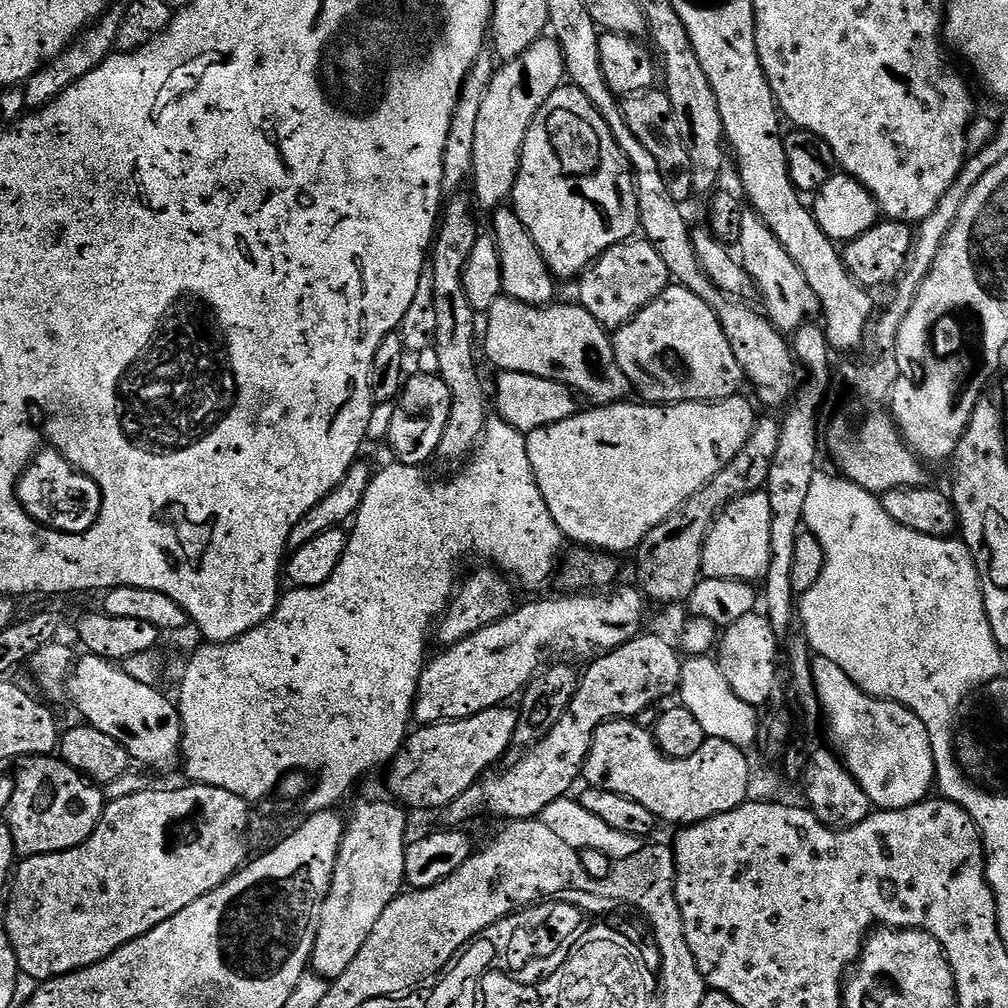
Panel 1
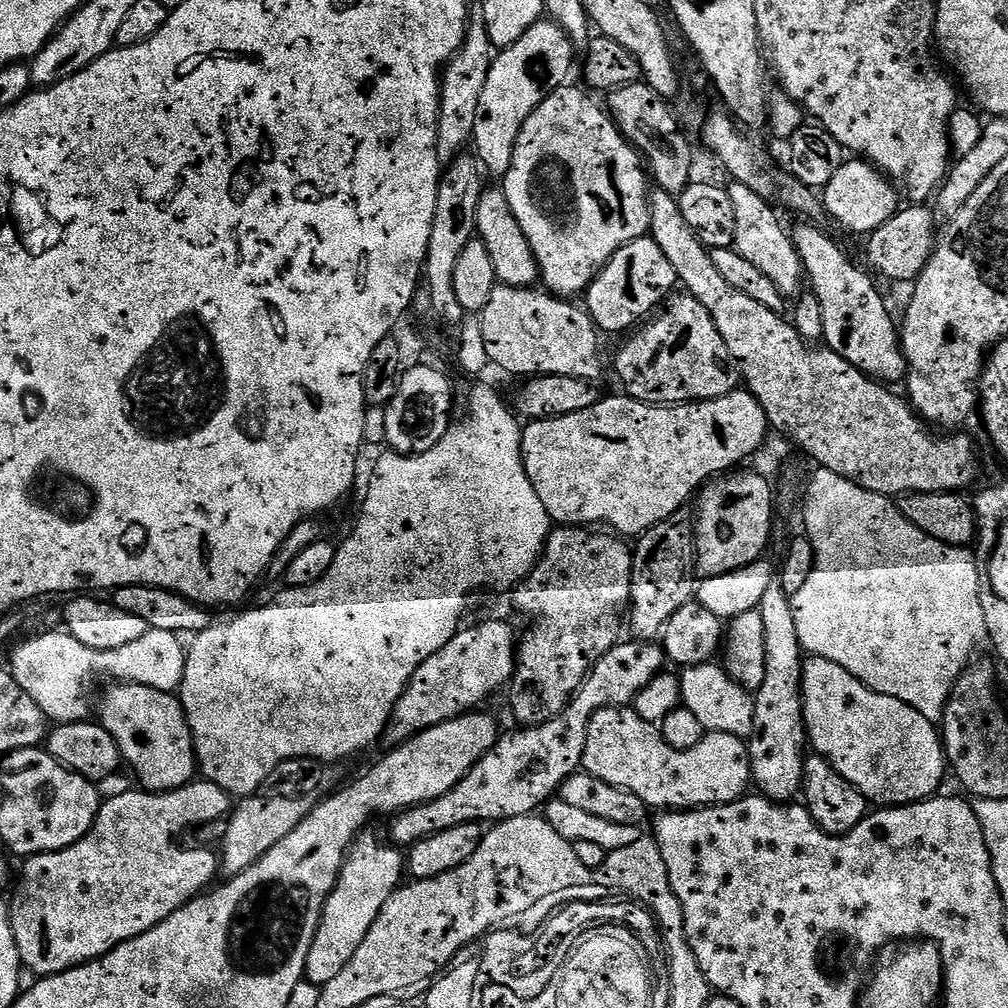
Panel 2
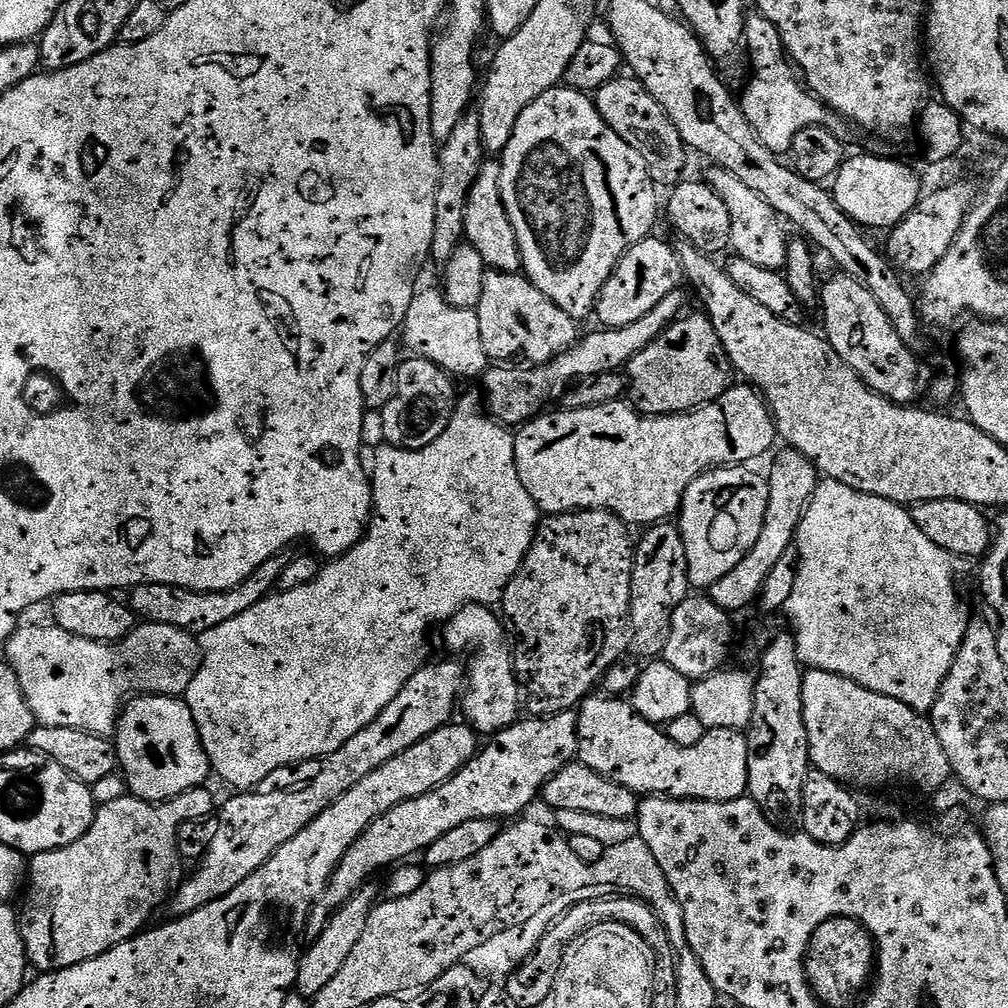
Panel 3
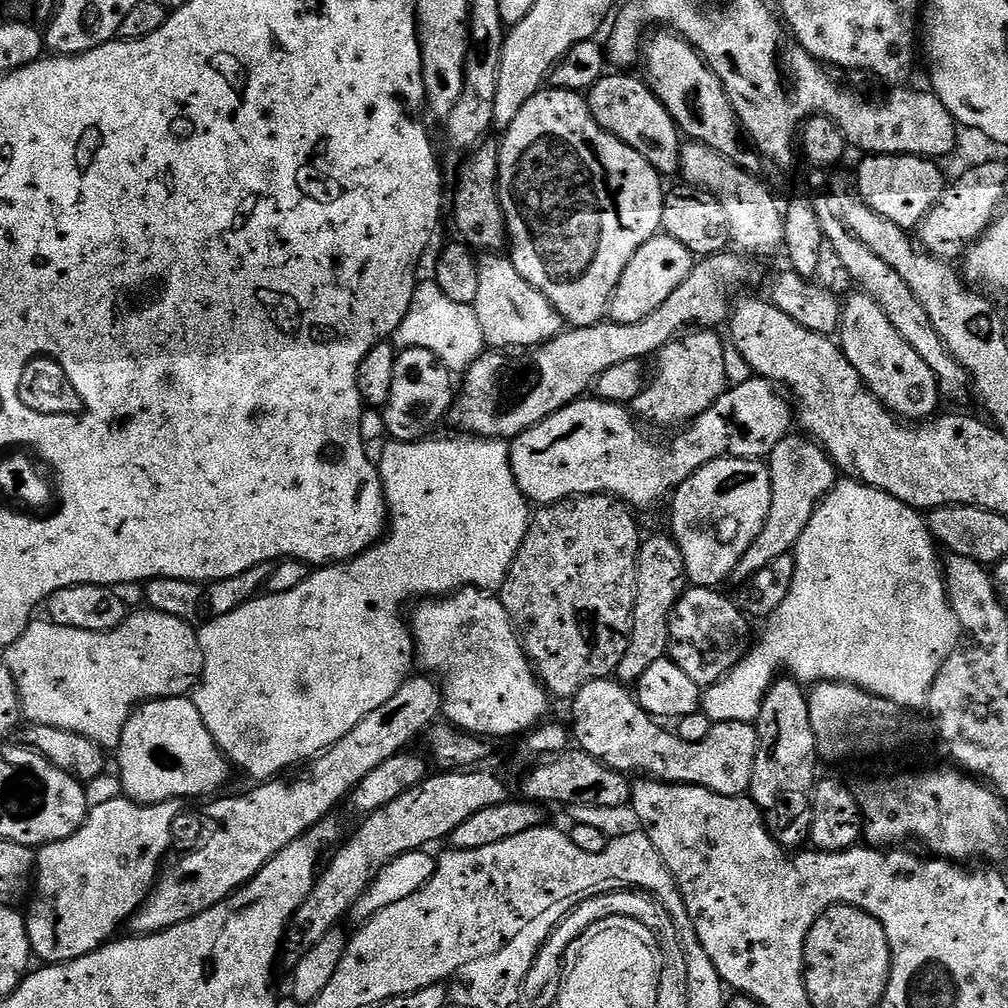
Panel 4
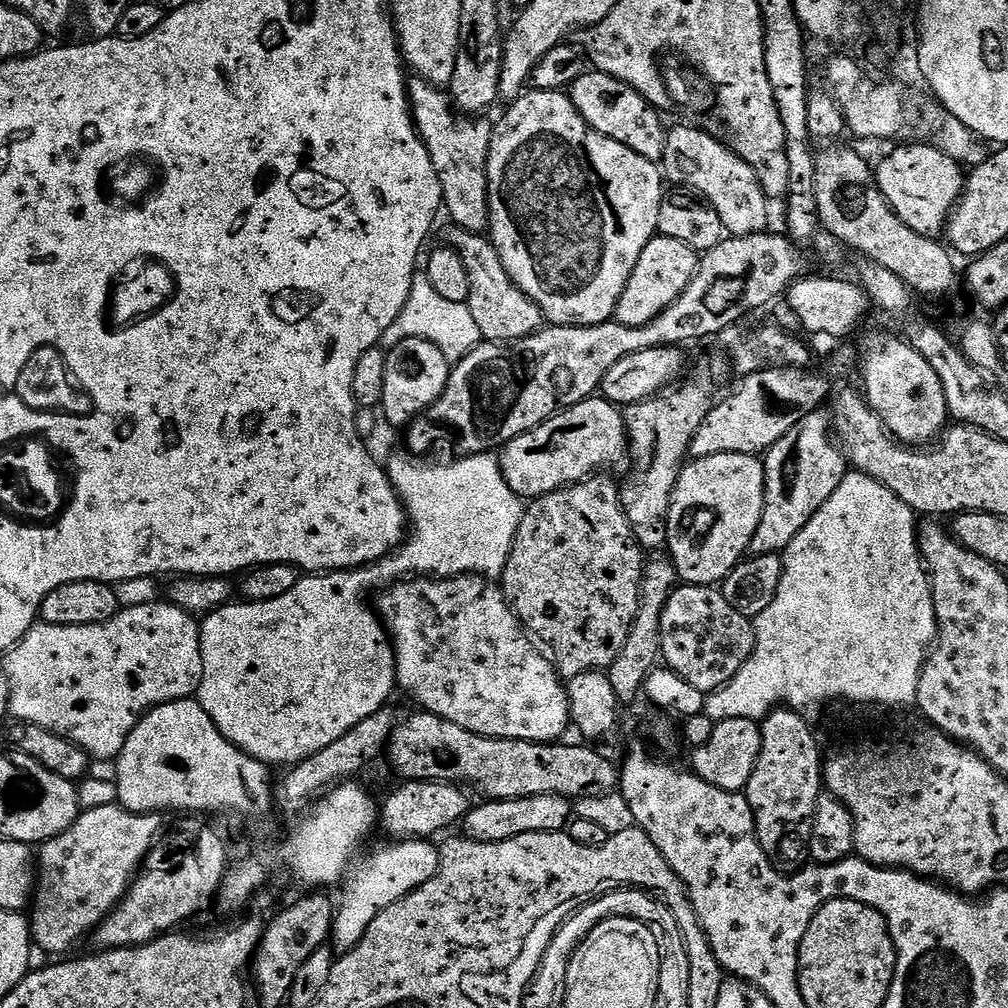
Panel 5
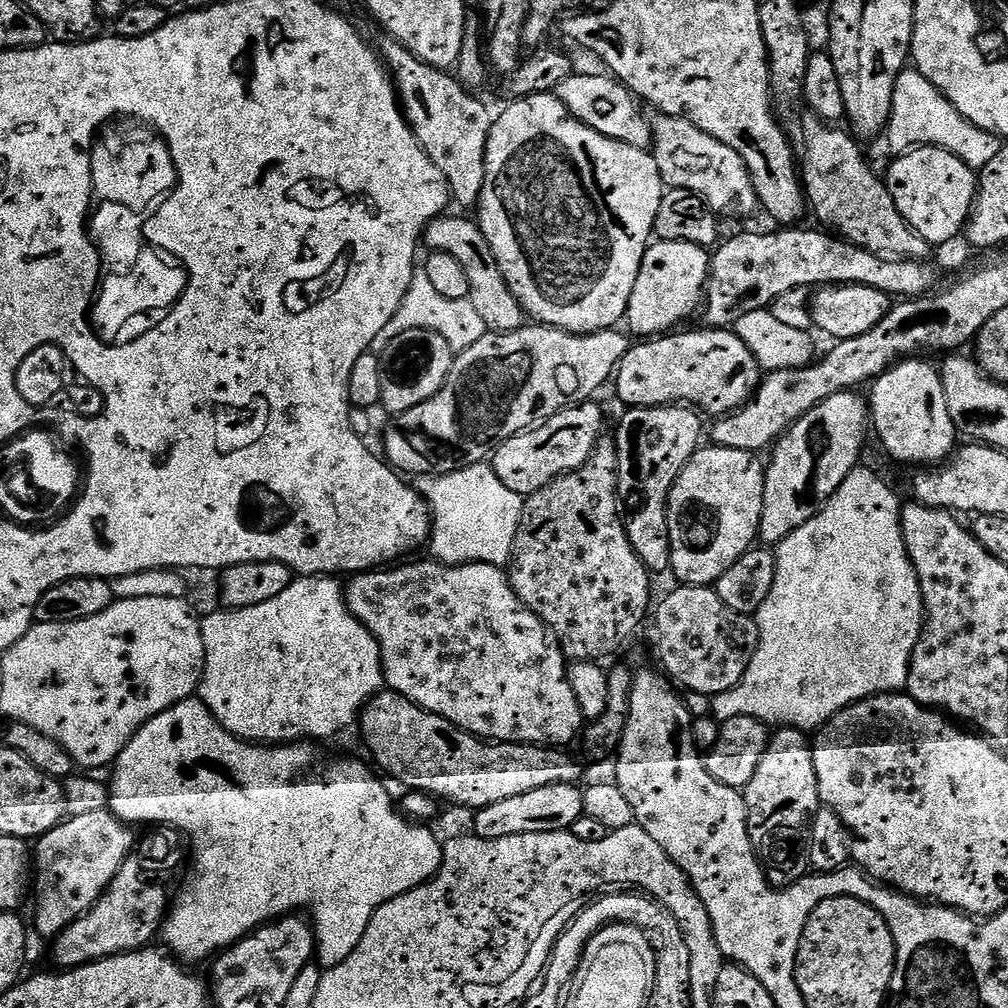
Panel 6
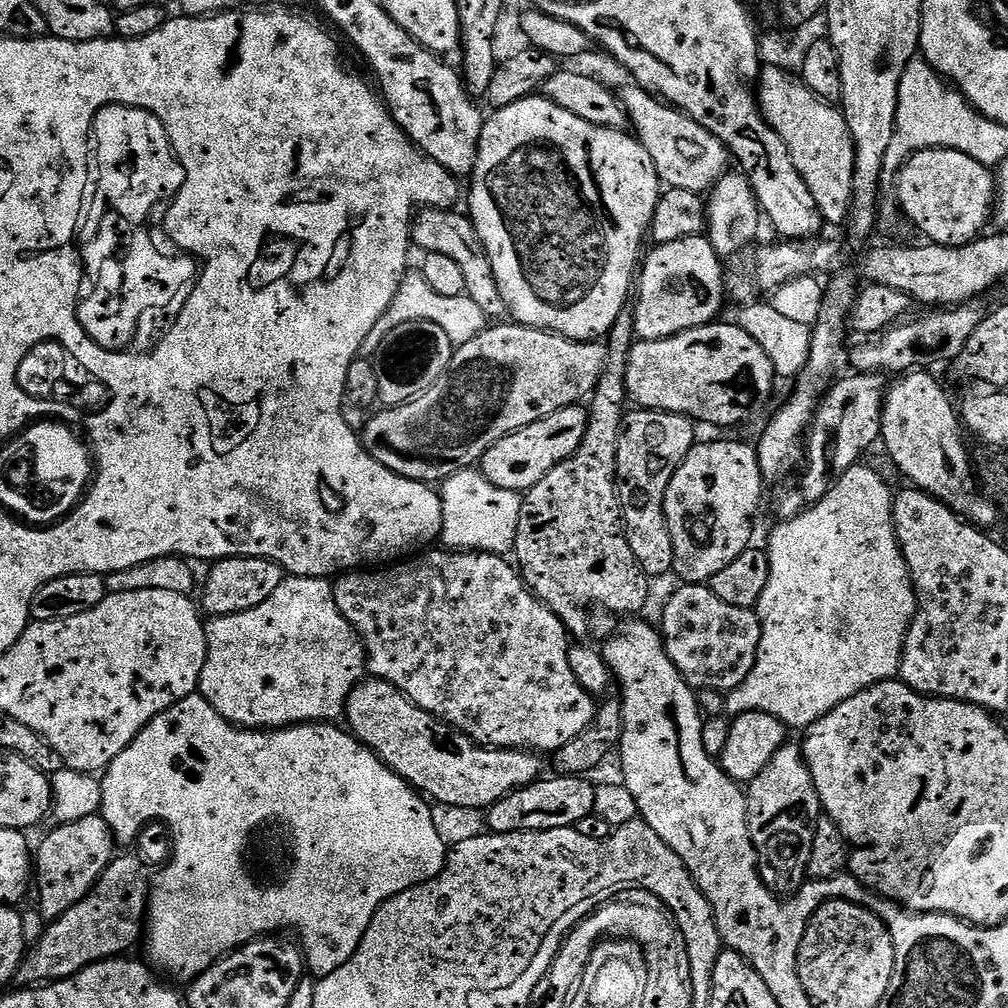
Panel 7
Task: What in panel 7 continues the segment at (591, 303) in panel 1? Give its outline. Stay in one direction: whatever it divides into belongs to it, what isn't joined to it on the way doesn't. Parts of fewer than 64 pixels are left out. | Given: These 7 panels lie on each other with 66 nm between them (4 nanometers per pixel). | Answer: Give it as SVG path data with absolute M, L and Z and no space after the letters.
M707 235L682 237L652 250L643 257L638 272L638 291L634 296L637 337L641 341L662 340L713 323L724 304L724 268Z

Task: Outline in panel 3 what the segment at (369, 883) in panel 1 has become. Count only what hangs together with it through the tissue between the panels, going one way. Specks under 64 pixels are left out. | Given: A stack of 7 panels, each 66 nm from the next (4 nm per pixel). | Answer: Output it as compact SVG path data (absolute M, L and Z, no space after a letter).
M365 886L359 888L341 908L332 913L322 934L314 937L309 948L303 949L296 975L295 991L302 996L314 998L322 990L326 990L326 986L330 986L330 982L334 982L334 974L338 974L338 970L342 970L342 966L346 962L346 958L350 958L354 946L358 946L358 938L362 938L362 930L366 930L366 922L377 903L378 897L376 897L375 890L372 889L372 886Z

